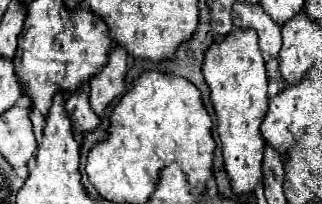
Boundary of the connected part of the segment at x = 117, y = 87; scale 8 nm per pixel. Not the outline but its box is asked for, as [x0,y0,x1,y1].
[88,46,126,116]

